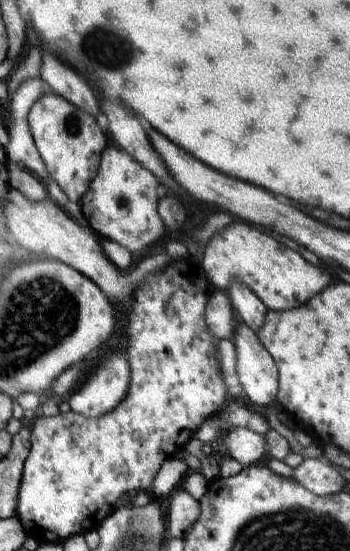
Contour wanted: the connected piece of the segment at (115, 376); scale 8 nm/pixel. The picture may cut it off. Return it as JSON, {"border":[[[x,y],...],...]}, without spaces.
{"border":[[[112,352],[102,359],[68,400],[71,411],[86,418],[112,412],[122,402],[130,386],[130,367],[122,354]]]}

